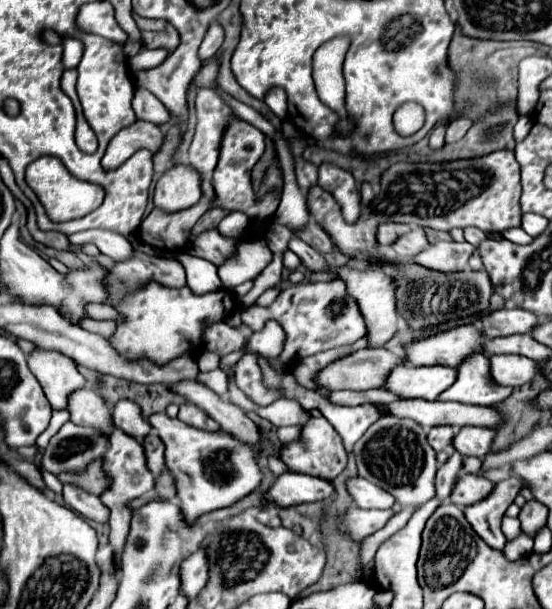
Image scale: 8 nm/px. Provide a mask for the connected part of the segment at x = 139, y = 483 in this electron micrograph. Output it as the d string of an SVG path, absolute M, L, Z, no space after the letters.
M119 428L113 430L109 436L109 450L105 452L105 472L113 478L113 488L109 488L105 494L101 494L101 502L111 510L111 548L113 548L113 568L121 570L121 552L125 546L125 536L129 536L129 520L133 516L133 510L129 508L129 500L139 498L155 488L155 476L145 466L145 448L139 440L133 436L121 432Z

